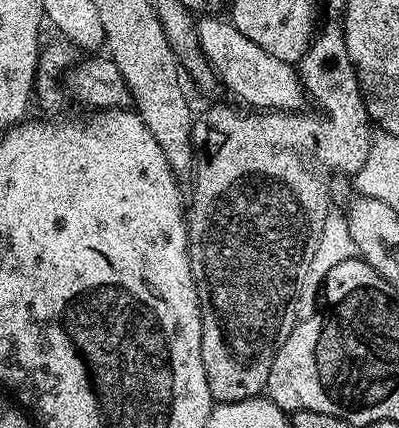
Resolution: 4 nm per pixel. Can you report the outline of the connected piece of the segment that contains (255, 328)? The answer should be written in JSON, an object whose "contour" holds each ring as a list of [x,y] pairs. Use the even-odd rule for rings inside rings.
{"contour":[[[323,25],[315,33],[308,52],[297,63],[296,69],[302,80],[302,88],[311,99],[318,101],[318,106],[330,118],[317,118],[307,112],[287,112],[271,110],[269,112],[251,112],[246,108],[234,106],[214,106],[211,110],[200,113],[194,119],[194,199],[188,202],[188,237],[190,239],[190,267],[198,293],[198,306],[202,309],[202,359],[204,360],[204,376],[208,376],[208,388],[212,392],[215,403],[239,402],[245,398],[259,397],[266,389],[268,372],[272,372],[272,360],[276,360],[276,352],[288,340],[294,330],[296,316],[296,300],[300,296],[300,288],[308,281],[308,264],[312,264],[312,255],[320,244],[320,232],[324,228],[324,220],[332,213],[330,206],[330,174],[347,174],[353,176],[360,168],[364,168],[364,160],[368,160],[372,141],[372,123],[366,105],[362,99],[362,90],[358,86],[358,77],[354,65],[348,56],[348,48],[344,44],[341,25]]]}

